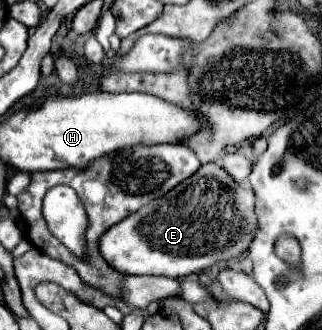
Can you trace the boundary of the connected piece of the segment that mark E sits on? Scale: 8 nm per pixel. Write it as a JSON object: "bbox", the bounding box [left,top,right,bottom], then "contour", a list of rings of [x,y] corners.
{"bbox":[99,163,257,277],"contour":[[[205,163],[195,175],[167,195],[153,199],[139,211],[109,227],[99,237],[101,257],[123,275],[185,277],[201,273],[213,263],[243,253],[257,229],[253,191],[233,181],[217,163]]]}

